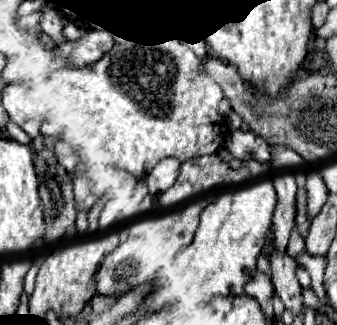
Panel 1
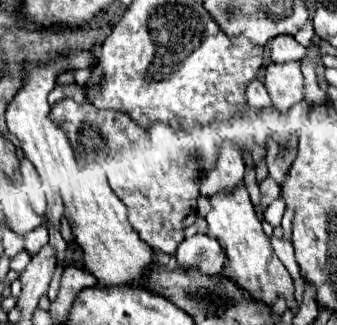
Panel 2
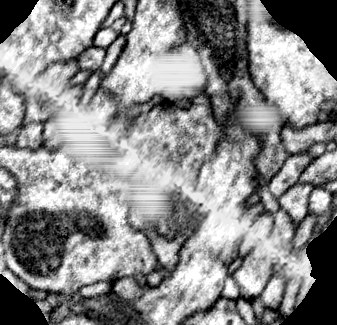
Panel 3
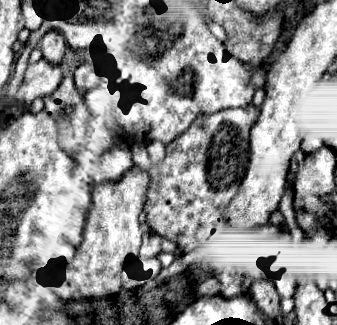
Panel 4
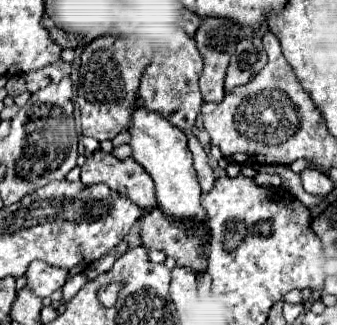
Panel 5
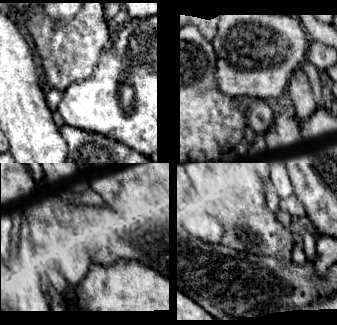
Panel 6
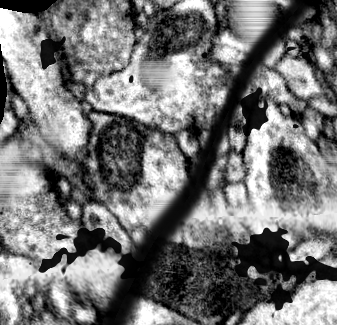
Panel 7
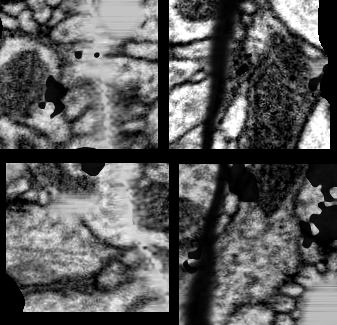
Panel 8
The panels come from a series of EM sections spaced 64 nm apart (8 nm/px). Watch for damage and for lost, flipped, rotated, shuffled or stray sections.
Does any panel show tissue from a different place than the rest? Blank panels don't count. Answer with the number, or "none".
5

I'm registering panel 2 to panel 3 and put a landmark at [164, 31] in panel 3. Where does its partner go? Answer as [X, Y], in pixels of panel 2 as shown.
[243, 256]

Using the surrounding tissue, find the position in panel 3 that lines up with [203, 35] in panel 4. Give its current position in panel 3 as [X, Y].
[78, 276]

